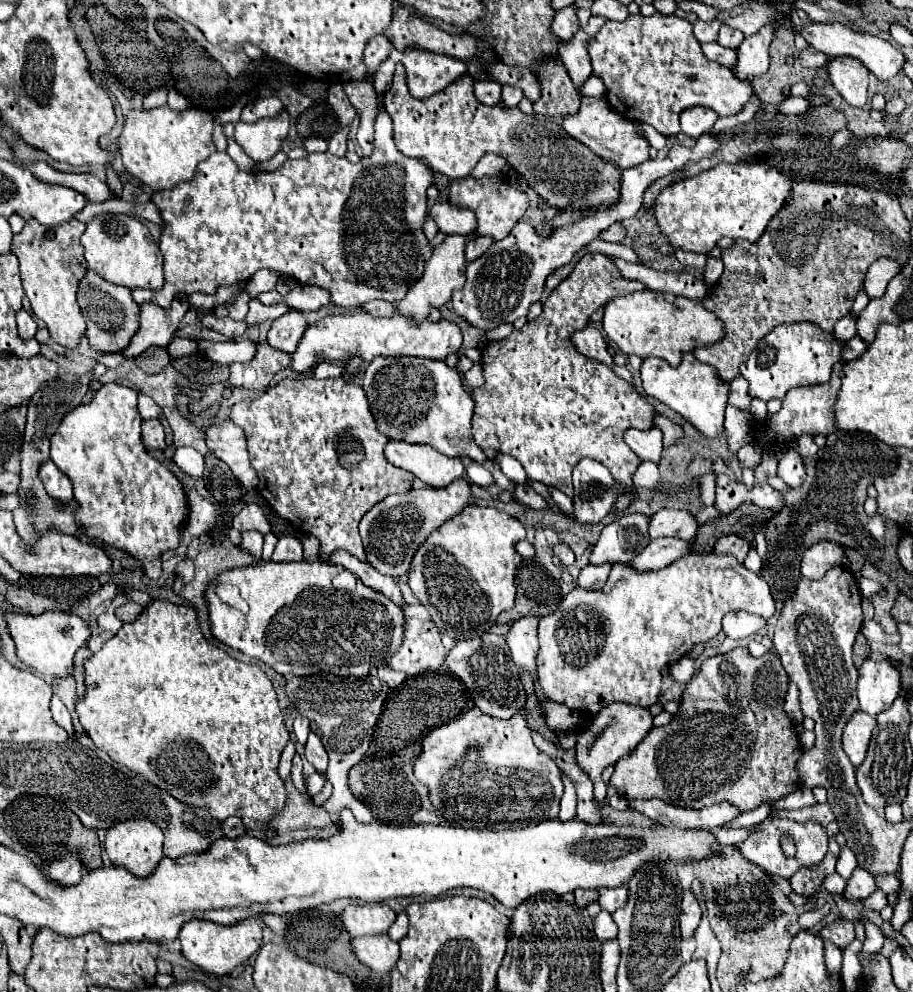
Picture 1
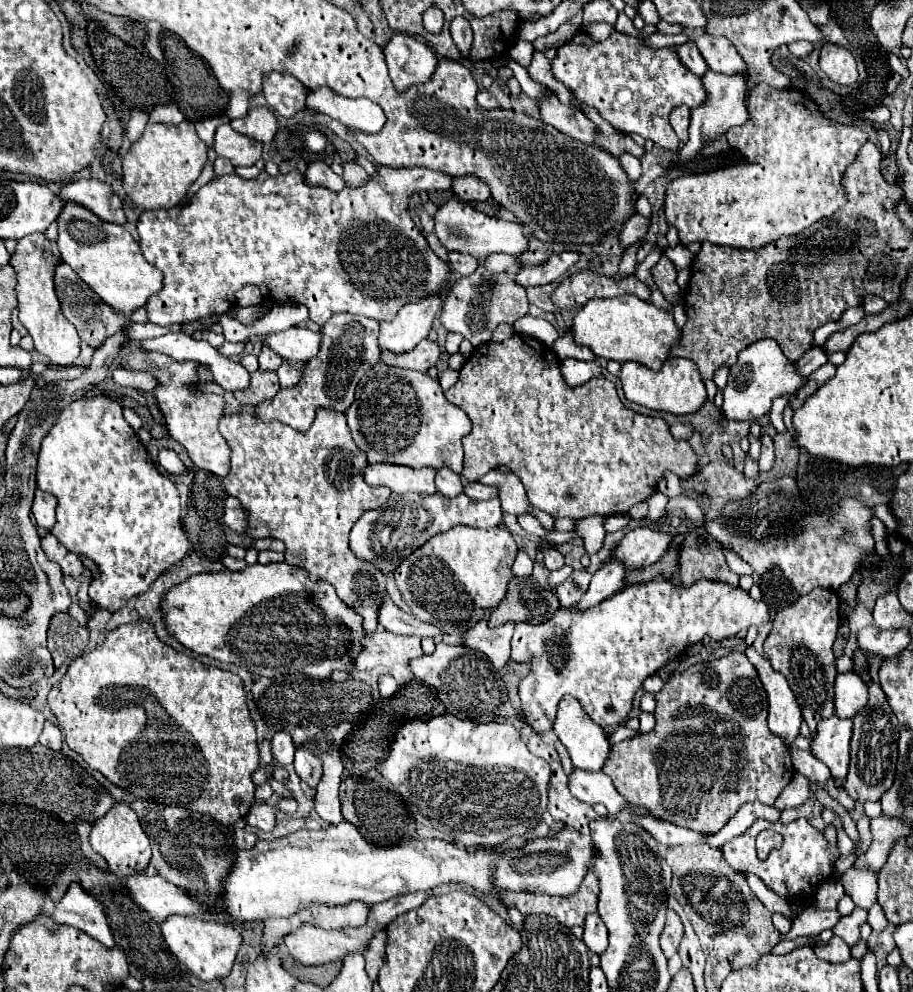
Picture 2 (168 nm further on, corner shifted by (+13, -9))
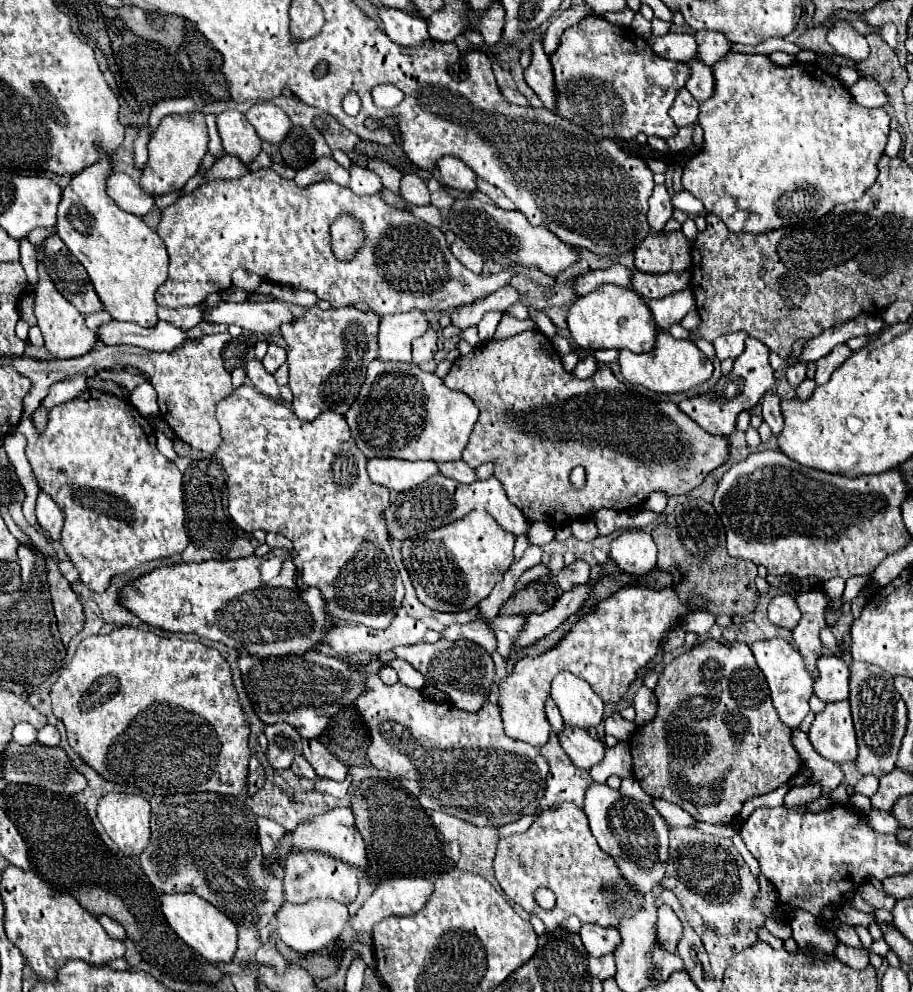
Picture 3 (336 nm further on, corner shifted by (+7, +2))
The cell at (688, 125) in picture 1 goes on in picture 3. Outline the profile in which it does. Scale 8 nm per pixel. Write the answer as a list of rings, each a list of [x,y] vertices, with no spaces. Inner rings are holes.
[[[682,88],[678,92],[678,96],[670,108],[670,118],[674,120],[674,124],[678,128],[686,128],[698,120],[698,104],[686,88]]]

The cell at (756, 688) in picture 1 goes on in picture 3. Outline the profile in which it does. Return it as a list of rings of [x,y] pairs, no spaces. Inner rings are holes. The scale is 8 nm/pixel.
[[[706,640],[706,642],[696,644],[690,652],[674,658],[668,666],[664,666],[654,694],[656,694],[656,700],[658,700],[656,718],[652,722],[640,726],[630,738],[630,750],[632,750],[632,758],[634,758],[634,778],[638,780],[638,784],[642,786],[642,790],[648,796],[662,798],[662,800],[668,800],[672,804],[678,804],[688,814],[692,814],[696,820],[702,820],[702,822],[708,822],[708,824],[730,824],[740,814],[740,810],[742,810],[742,806],[748,798],[768,794],[768,792],[776,790],[780,784],[786,784],[802,768],[802,760],[800,760],[800,756],[798,756],[798,752],[796,752],[796,748],[790,740],[792,730],[780,722],[780,718],[778,718],[778,714],[772,706],[772,700],[770,700],[770,690],[768,690],[766,678],[764,678],[764,674],[760,674],[748,644],[736,642],[736,644],[730,646],[730,644],[722,644],[718,640]]]

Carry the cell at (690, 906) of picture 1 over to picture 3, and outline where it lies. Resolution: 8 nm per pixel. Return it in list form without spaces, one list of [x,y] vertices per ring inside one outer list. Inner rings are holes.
[[[660,904],[656,926],[658,926],[658,944],[668,952],[676,952],[682,934],[682,922],[668,904]]]

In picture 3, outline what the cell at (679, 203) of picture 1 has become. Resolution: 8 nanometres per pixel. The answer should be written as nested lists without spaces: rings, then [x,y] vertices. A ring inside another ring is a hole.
[[[730,52],[726,58],[716,62],[712,66],[712,70],[714,70],[714,76],[716,76],[716,90],[714,90],[714,96],[710,100],[700,104],[700,116],[698,116],[698,122],[700,122],[700,126],[704,130],[704,148],[702,148],[702,152],[698,156],[694,156],[684,166],[682,186],[684,186],[684,190],[688,190],[692,196],[696,196],[704,204],[708,214],[720,216],[720,220],[728,226],[730,232],[736,232],[736,234],[738,232],[764,234],[764,232],[770,232],[770,230],[776,230],[776,228],[782,228],[782,226],[802,222],[806,218],[824,216],[826,212],[830,212],[838,204],[862,198],[864,190],[874,184],[876,172],[878,172],[876,164],[878,164],[880,156],[884,154],[886,140],[888,140],[888,126],[890,126],[890,116],[888,116],[888,112],[884,108],[868,110],[864,106],[858,106],[854,102],[854,98],[850,96],[850,92],[846,90],[846,86],[838,78],[834,78],[834,76],[826,74],[824,70],[820,70],[816,64],[796,62],[794,66],[782,68],[782,66],[776,66],[764,54]]]

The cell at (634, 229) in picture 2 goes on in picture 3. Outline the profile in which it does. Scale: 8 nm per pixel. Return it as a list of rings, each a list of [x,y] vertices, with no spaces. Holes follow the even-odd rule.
[[[654,186],[654,194],[650,196],[650,210],[648,210],[648,226],[652,232],[662,232],[664,224],[672,216],[672,202],[670,194],[664,186]]]

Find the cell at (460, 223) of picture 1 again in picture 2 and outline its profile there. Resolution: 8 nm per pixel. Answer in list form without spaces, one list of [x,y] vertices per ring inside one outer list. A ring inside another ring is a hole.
[[[458,199],[444,203],[438,209],[438,213],[434,215],[434,221],[436,221],[434,233],[438,235],[440,243],[448,251],[472,255],[478,261],[484,261],[492,253],[506,253],[512,257],[520,257],[524,251],[528,251],[528,237],[526,237],[524,227],[520,223],[488,217],[482,211],[476,211],[470,203],[464,203]]]

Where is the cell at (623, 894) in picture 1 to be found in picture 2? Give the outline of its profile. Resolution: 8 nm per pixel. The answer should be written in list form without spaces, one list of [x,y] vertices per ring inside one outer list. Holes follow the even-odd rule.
[[[594,913],[590,917],[586,917],[584,923],[584,937],[582,937],[584,945],[588,947],[588,951],[602,955],[604,949],[608,947],[608,935],[606,935],[606,927],[602,925],[602,919]]]

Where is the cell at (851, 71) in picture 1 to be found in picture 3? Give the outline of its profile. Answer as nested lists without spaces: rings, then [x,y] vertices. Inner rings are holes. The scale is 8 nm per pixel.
[[[840,22],[828,30],[828,44],[836,50],[838,56],[848,58],[856,64],[868,58],[870,48],[862,34],[858,34],[850,24]]]

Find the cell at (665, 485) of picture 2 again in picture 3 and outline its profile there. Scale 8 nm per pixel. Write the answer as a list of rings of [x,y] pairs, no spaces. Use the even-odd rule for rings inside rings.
[[[652,492],[646,502],[644,502],[644,508],[646,510],[654,510],[654,512],[662,512],[666,506],[668,506],[668,500],[670,496],[666,492]]]

